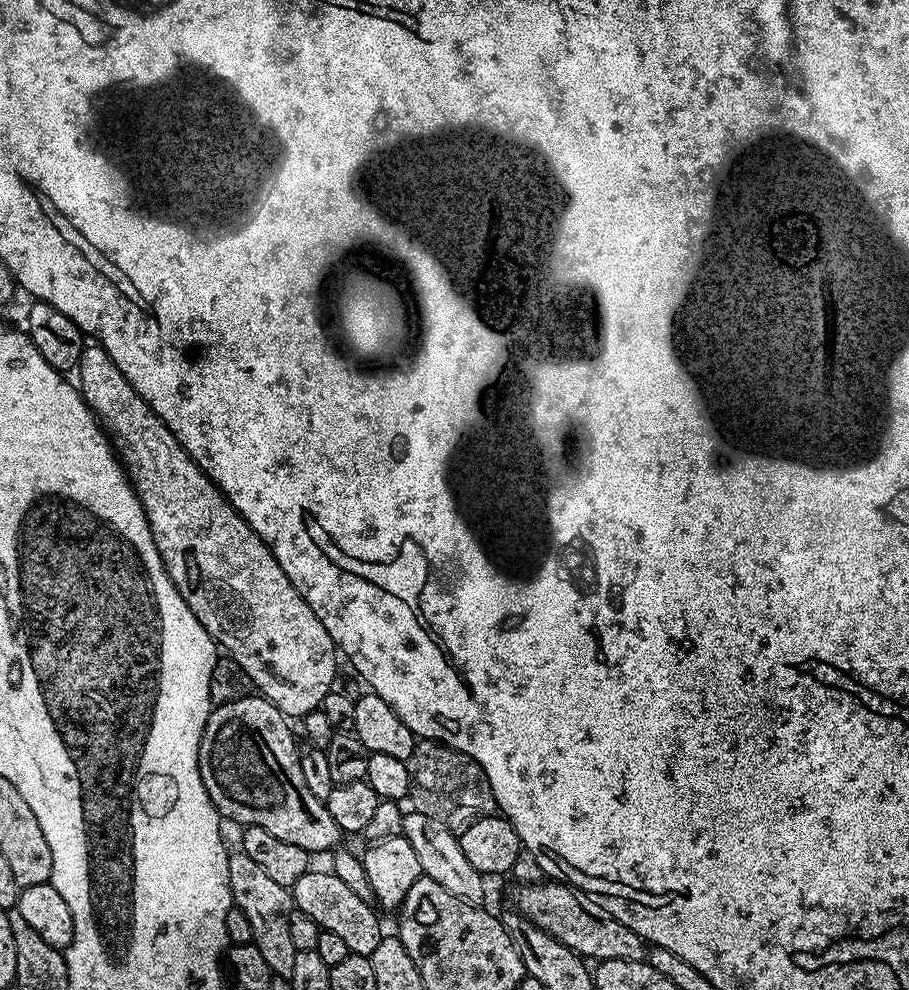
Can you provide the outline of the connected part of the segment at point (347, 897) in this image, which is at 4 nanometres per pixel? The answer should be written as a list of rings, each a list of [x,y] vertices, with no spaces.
[[[310,870],[302,874],[298,882],[294,882],[290,891],[295,911],[310,914],[310,918],[314,918],[320,929],[330,934],[338,934],[338,938],[346,942],[349,952],[371,958],[382,938],[380,920],[376,917],[377,909],[369,901],[358,898],[354,890],[349,890],[342,883],[342,878],[335,876],[331,870]]]

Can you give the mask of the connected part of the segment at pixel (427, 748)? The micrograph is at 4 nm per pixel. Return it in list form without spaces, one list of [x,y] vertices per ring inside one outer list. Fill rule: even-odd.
[[[417,739],[406,763],[410,774],[411,807],[426,814],[426,818],[434,818],[434,822],[442,822],[451,832],[459,834],[474,826],[478,818],[486,818],[497,811],[496,799],[482,766],[466,754],[436,740]]]

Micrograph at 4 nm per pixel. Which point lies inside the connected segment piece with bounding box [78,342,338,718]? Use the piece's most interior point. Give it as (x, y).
(225, 572)

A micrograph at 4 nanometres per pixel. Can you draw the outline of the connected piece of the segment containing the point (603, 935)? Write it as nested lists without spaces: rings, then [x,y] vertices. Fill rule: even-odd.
[[[563,882],[516,884],[513,887],[511,907],[546,934],[562,942],[578,955],[592,962],[602,960],[644,960],[646,942],[630,926],[618,922],[606,910],[593,904],[587,895]]]

